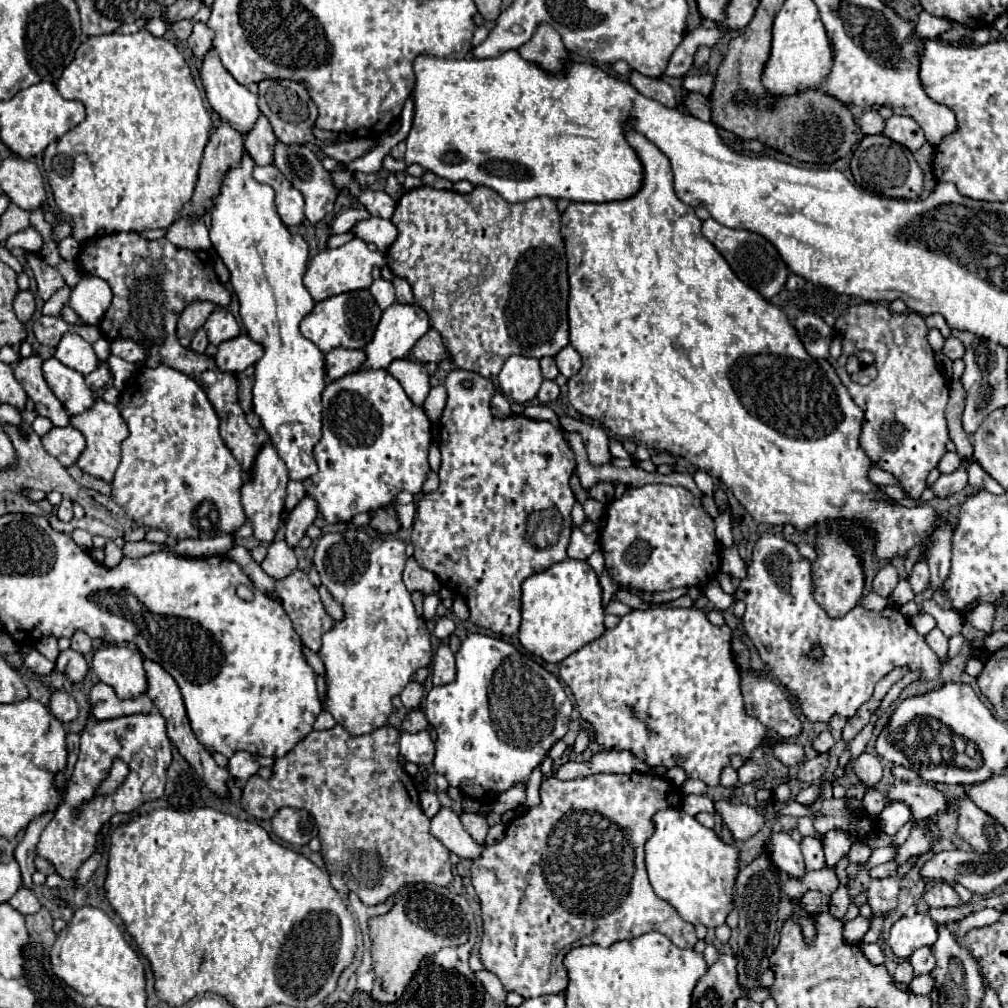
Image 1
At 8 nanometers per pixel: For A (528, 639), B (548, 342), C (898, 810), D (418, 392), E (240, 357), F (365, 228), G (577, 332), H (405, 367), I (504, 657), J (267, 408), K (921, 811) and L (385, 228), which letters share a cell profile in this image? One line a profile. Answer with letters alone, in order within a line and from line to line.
A
B
C
D H
E
F L
G
I
J
K

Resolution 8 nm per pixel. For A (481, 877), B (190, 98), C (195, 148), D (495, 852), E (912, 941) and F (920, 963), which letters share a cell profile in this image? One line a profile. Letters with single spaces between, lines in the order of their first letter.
A D
B C
E
F

